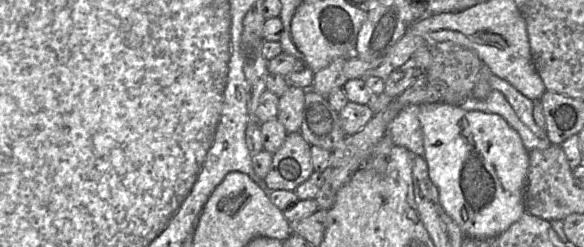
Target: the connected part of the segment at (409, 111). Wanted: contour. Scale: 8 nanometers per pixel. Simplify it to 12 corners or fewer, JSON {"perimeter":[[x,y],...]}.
{"perimeter":[[419,105],[402,109],[386,128],[396,146],[424,157]]}

